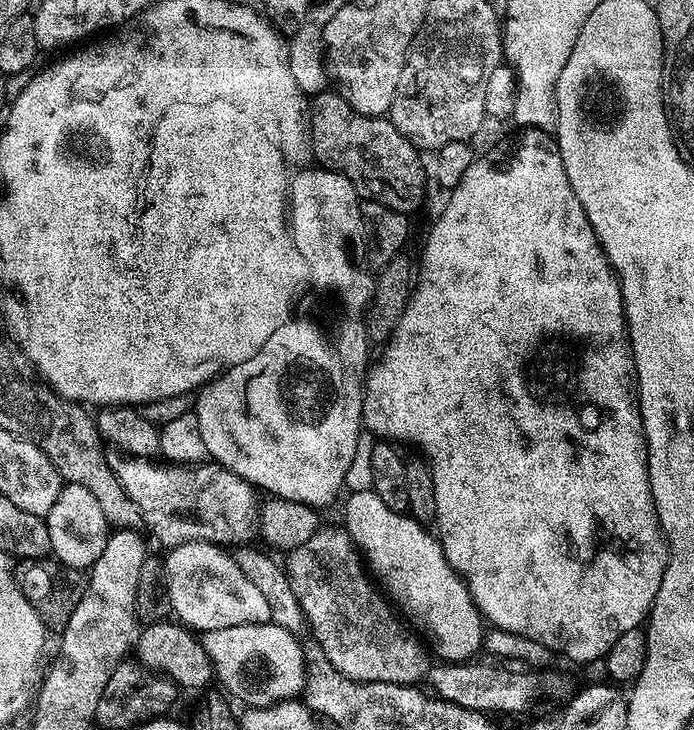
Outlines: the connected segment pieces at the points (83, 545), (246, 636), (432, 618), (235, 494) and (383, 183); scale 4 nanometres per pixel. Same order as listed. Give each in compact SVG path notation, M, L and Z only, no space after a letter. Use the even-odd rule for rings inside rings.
M65 483L61 487L58 501L49 510L45 519L51 540L53 557L65 568L85 571L102 556L110 535L110 525L98 500L86 490L86 486Z
M271 622L226 626L226 630L210 630L203 633L204 649L212 663L219 687L229 697L245 700L253 708L268 708L283 700L297 699L304 691L304 659L302 648L282 626Z
M374 491L353 492L347 498L349 500L344 504L343 527L346 529L348 537L360 549L361 557L366 561L371 575L379 581L383 591L394 601L395 607L405 617L407 617L406 615L413 616L432 635L432 640L436 643L436 652L441 656L439 658L441 661L471 661L475 657L472 655L476 651L478 653L481 651L486 624L480 611L476 609L471 594L468 593L468 587L464 585L464 579L448 564L439 539L425 525L412 519L411 515L390 510L390 506L386 506L386 502L382 502L382 498L378 498L378 494Z
M127 454L117 457L111 461L114 474L140 511L143 525L148 526L164 550L195 540L207 540L221 546L235 545L247 541L244 539L251 532L253 535L258 524L257 493L251 484L229 468L222 468L215 462L163 468L150 458Z
M325 90L320 92L317 96L311 97L311 126L312 126L312 155L315 163L322 168L329 168L331 172L340 172L346 178L350 178L350 182L356 187L357 193L361 197L371 198L373 201L379 201L385 204L386 207L394 209L394 211L402 212L405 214L412 214L412 211L419 206L424 200L424 176L426 180L426 164L420 161L421 153L415 148L409 140L401 139L400 144L396 144L398 141L398 133L396 127L392 125L391 119L381 118L379 116L359 116L357 112L352 111L350 102L346 102L344 97L340 95L336 90Z

